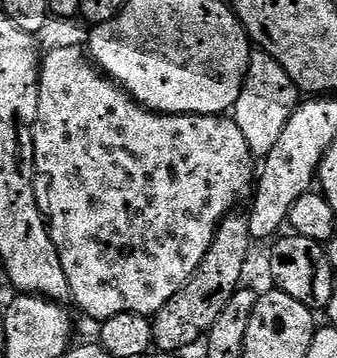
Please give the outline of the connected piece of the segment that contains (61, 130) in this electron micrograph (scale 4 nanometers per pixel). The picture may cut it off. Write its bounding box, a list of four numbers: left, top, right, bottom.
[32,46,256,320]

